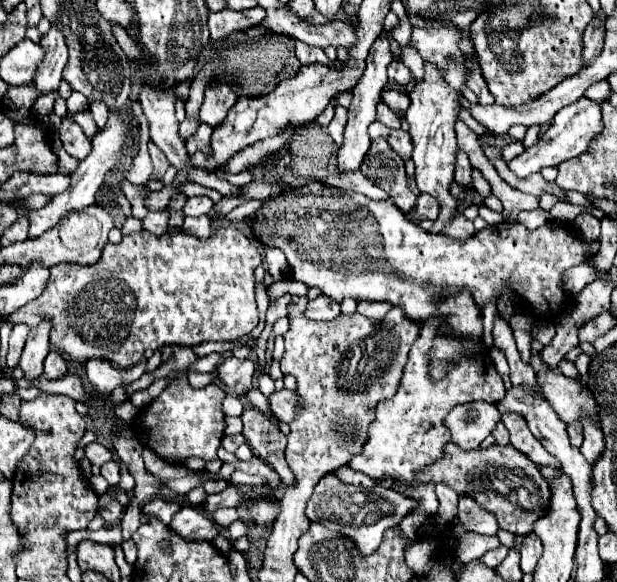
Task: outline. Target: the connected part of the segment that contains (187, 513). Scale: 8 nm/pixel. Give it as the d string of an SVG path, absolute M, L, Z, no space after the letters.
M183 505L179 511L173 515L171 527L179 531L185 539L211 539L221 531L217 523L213 523L199 507L195 505Z

